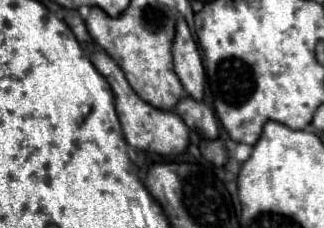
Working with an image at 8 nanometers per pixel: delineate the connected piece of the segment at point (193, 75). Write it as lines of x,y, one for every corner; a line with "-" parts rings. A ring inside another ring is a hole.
177,20
177,24
175,24
173,60
175,60
175,74
179,76
185,92
191,98
201,100
203,98
205,70
203,70
199,48
197,48
185,20

